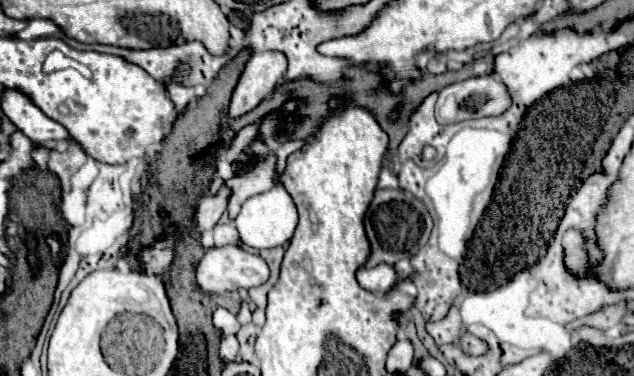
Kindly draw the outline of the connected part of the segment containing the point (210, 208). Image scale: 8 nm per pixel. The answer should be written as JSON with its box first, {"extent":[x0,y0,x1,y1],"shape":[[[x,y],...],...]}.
{"extent":[194,187,232,233],"shape":[[[220,187],[220,191],[216,195],[200,199],[200,203],[196,207],[196,217],[194,217],[198,233],[202,233],[204,229],[210,229],[210,227],[214,227],[218,223],[220,215],[228,207],[230,195],[232,195],[232,191],[228,191],[228,187]]]}

